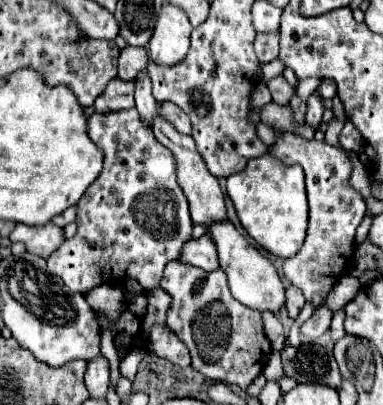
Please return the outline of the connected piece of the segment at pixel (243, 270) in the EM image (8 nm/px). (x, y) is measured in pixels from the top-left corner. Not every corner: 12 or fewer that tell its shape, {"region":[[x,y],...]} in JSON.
{"region":[[231,220],[211,226],[235,300],[275,312],[285,288],[275,266]]}

